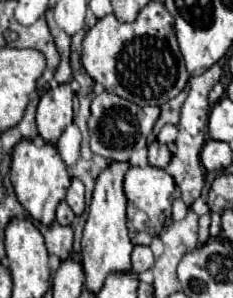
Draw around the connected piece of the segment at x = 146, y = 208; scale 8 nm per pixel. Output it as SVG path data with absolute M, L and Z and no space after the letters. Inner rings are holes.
M131 166L125 174L123 190L129 210L145 212L149 216L149 226L161 226L161 218L169 218L175 200L175 182L165 170L153 166Z

